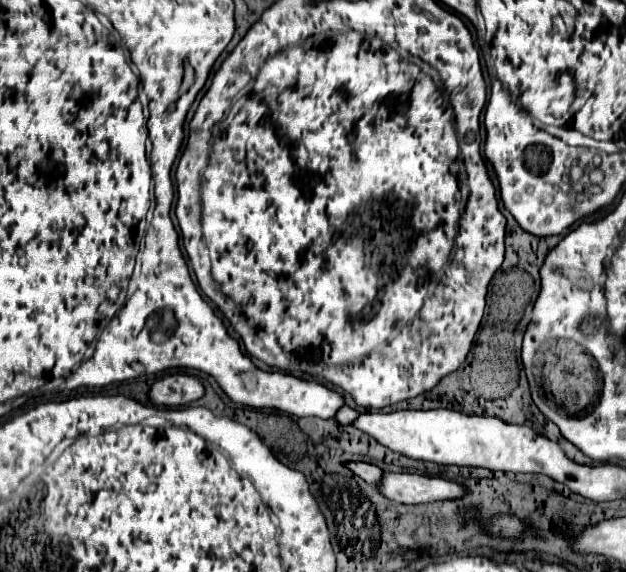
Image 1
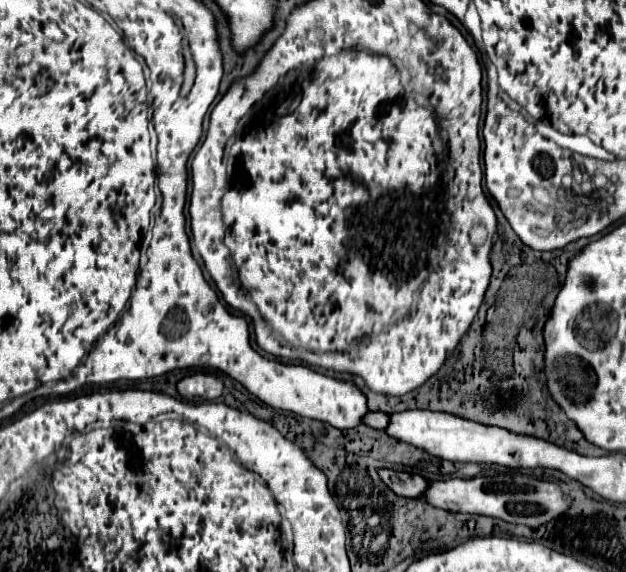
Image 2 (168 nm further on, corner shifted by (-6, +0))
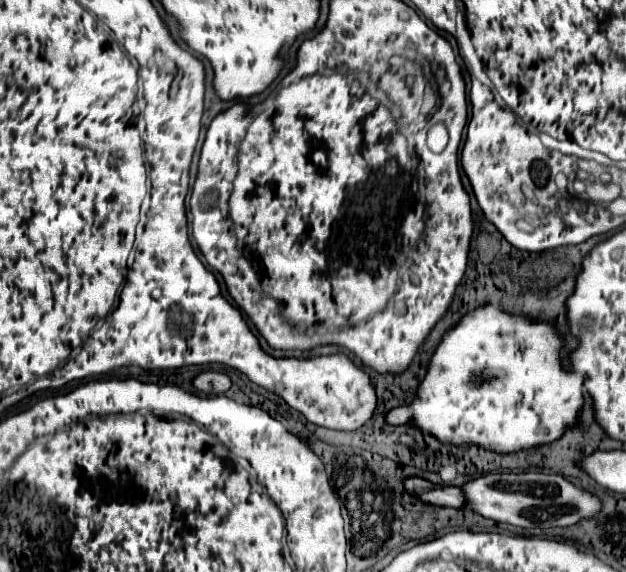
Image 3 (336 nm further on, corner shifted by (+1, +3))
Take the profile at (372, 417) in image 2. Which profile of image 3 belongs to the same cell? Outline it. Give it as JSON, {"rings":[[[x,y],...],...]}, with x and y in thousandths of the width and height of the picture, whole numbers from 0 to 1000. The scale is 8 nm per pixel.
{"rings":[[[770,535],[770,538],[760,538],[757,545],[744,549],[728,573],[722,573],[716,584],[709,584],[706,598],[700,601],[693,622],[690,622],[690,633],[687,633],[687,643],[681,650],[681,661],[674,664],[671,678],[668,678],[668,692],[665,699],[655,706],[655,710],[645,710],[645,713],[629,713],[617,724],[617,738],[620,741],[652,741],[652,734],[661,734],[665,748],[671,748],[677,759],[690,759],[696,762],[703,773],[719,773],[719,776],[767,776],[773,783],[783,783],[789,790],[827,790],[827,787],[843,787],[850,780],[866,780],[866,776],[875,776],[882,769],[888,769],[891,762],[898,762],[901,748],[904,745],[917,745],[920,738],[920,727],[923,727],[923,717],[927,717],[927,706],[931,703],[931,689],[939,687],[939,664],[936,661],[936,650],[933,647],[920,647],[912,642],[911,647],[904,647],[899,640],[895,640],[895,594],[891,594],[891,584],[885,577],[882,566],[872,566],[872,563],[853,563],[840,552],[812,552],[812,549],[799,549],[789,535]]]}

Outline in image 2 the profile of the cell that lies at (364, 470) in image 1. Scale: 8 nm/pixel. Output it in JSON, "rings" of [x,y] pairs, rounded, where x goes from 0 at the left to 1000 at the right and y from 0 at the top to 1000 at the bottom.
{"rings":[[[609,820],[605,834],[609,834],[612,844],[618,844],[618,851],[625,851],[625,858],[631,858],[641,869],[673,872],[679,865],[679,858],[685,855],[685,841],[673,830],[663,830],[663,827],[641,827],[641,823],[625,823],[625,820]]]}

